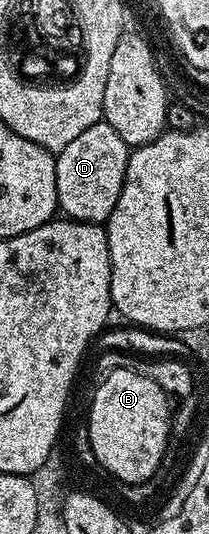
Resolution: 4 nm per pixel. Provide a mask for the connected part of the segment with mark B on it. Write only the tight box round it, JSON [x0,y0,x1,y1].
[87,368,171,485]

